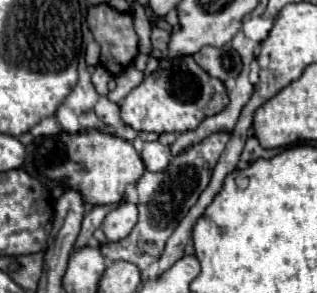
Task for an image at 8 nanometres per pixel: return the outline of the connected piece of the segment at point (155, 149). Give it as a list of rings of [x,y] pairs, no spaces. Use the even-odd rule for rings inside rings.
[[[159,141],[143,143],[141,157],[143,157],[145,167],[149,171],[163,171],[169,165],[169,161],[171,161],[171,151],[169,151],[167,145],[161,145]]]

